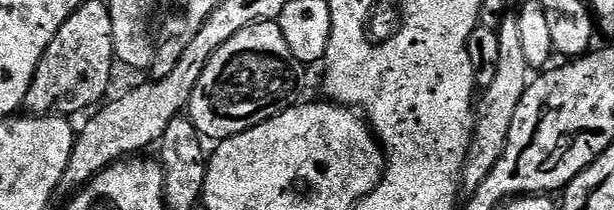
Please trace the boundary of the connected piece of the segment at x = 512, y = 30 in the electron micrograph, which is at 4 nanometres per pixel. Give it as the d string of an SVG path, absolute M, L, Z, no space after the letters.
M506 16L497 31L499 36L499 72L495 72L495 80L484 87L482 96L475 106L473 120L473 139L469 145L469 155L465 161L465 171L461 174L461 184L466 191L472 192L491 176L491 168L499 164L499 156L503 156L503 148L507 148L507 132L511 132L511 120L515 120L515 108L519 108L519 100L523 100L523 92L527 92L531 81L531 71L523 53L522 38L519 37L519 20L516 16Z

